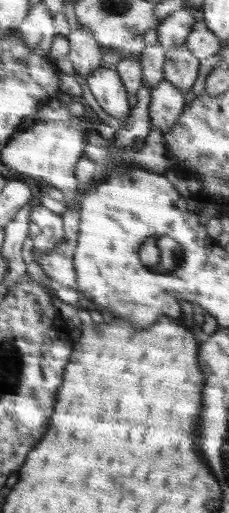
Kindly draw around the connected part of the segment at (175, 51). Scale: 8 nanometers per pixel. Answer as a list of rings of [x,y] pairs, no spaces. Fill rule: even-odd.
[[[186,44],[172,46],[166,51],[166,59],[162,66],[164,80],[168,80],[175,88],[181,88],[182,92],[189,92],[199,70],[199,58],[197,58]]]

